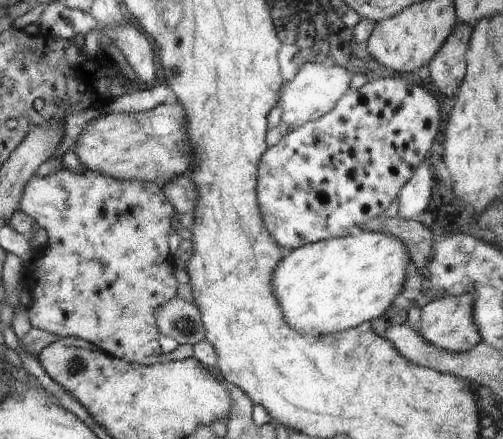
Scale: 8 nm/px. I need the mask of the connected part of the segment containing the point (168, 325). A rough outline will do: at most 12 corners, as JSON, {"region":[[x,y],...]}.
{"region":[[168,300],[156,311],[160,334],[194,345],[206,336],[200,310]]}

